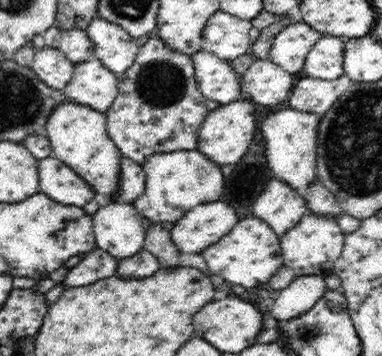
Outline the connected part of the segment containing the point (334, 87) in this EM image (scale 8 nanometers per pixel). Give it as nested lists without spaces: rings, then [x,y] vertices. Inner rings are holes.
[[[345,75],[332,80],[299,76],[284,106],[306,113],[323,115],[350,89],[352,81]]]

